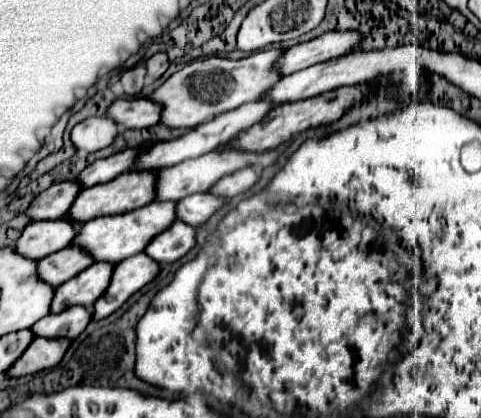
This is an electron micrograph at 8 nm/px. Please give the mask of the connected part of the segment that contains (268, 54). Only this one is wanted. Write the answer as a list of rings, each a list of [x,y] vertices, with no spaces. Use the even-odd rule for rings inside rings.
[[[269,49],[253,53],[245,59],[223,59],[223,57],[203,57],[187,63],[183,69],[175,71],[169,79],[165,79],[147,99],[161,107],[161,123],[177,129],[187,127],[193,129],[225,111],[237,109],[243,103],[255,101],[271,81],[281,79],[275,71],[271,71],[271,63],[277,59],[281,51]]]

